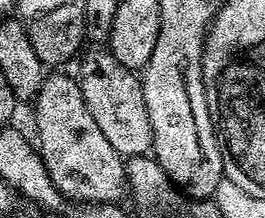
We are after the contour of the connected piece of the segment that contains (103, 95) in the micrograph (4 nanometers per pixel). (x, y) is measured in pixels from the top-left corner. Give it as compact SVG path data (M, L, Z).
M92 47L80 61L78 80L86 107L90 107L90 115L94 115L94 123L98 123L102 135L110 139L110 147L125 159L145 156L152 147L152 128L150 115L146 115L141 78L133 70L122 67L107 48Z

